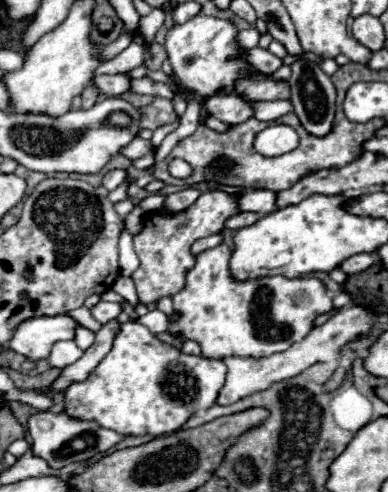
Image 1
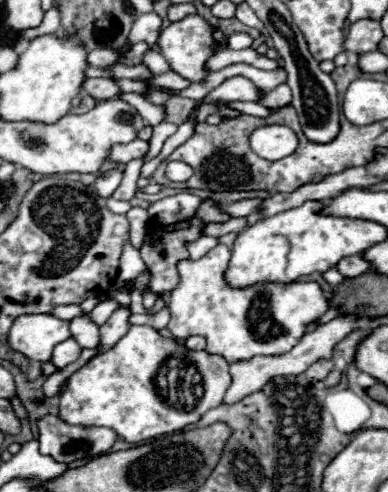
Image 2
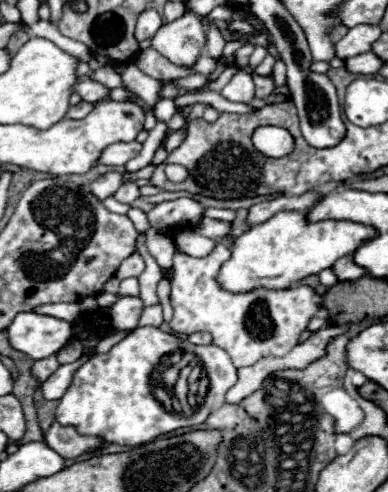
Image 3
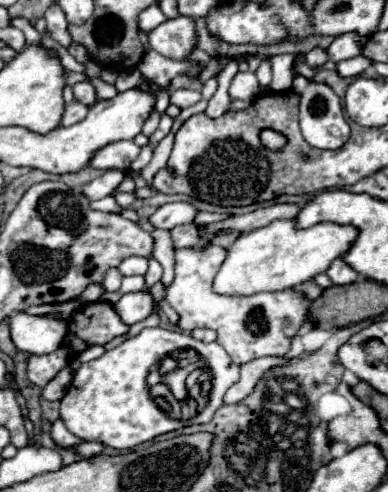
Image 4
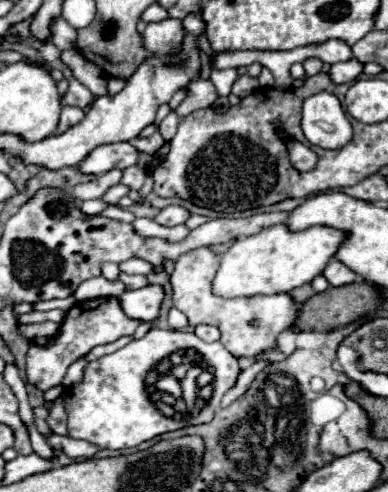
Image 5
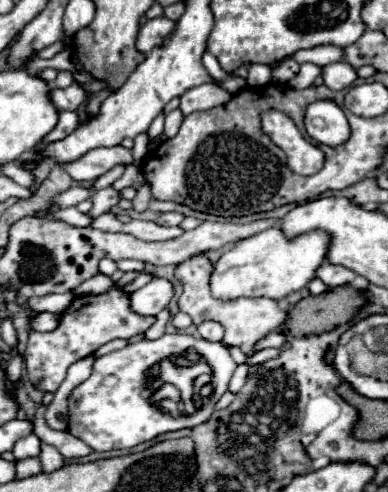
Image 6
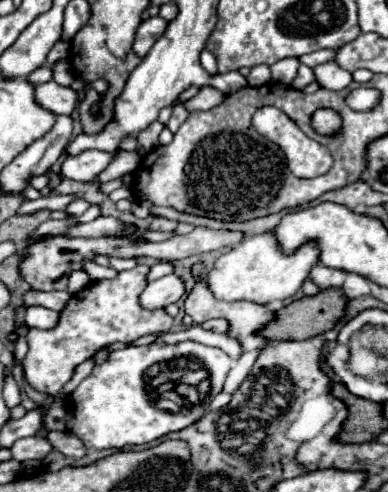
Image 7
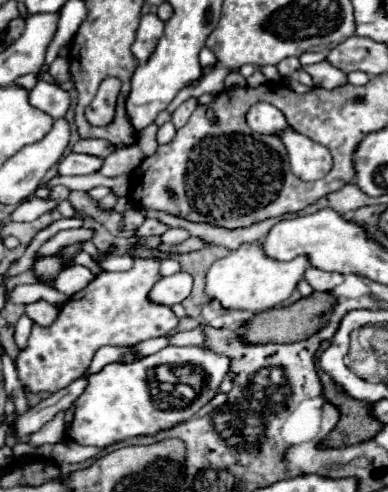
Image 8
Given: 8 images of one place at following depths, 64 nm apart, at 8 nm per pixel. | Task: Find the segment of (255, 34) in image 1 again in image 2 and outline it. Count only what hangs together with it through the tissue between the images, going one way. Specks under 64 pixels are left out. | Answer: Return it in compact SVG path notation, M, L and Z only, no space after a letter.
M244 32L232 34L232 36L228 38L228 46L230 46L232 50L240 50L240 48L248 48L248 46L252 46L252 42L254 42L254 38L252 38L250 34L244 34Z

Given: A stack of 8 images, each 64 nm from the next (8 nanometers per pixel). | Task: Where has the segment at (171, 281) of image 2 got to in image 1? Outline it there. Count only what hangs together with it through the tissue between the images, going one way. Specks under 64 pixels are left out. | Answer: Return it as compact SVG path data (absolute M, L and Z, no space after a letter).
M210 190L200 194L200 198L180 212L152 212L146 220L142 230L134 236L134 252L140 258L138 270L132 274L136 284L136 292L142 304L158 302L164 296L174 296L186 284L188 270L196 264L196 256L192 254L190 246L194 240L216 234L224 228L224 222L240 212L238 206L240 194L228 194L222 190Z

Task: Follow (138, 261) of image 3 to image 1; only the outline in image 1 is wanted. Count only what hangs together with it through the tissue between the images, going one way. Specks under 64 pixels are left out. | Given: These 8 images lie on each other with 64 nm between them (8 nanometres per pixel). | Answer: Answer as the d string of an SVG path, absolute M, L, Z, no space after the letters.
M124 228L120 234L120 274L130 276L138 268L138 256L132 248L132 234Z

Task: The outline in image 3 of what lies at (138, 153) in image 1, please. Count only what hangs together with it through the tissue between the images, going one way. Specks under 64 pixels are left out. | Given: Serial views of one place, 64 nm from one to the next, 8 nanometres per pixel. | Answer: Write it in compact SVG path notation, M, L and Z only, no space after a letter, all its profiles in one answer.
M116 142L110 144L102 156L100 156L100 164L108 164L108 166L124 166L130 158L134 158L138 152L142 150L140 142Z

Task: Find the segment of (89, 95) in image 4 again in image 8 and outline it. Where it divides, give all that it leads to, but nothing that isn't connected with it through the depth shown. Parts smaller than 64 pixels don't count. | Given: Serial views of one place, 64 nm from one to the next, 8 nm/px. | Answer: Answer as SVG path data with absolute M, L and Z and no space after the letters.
M38 80L38 84L30 90L30 104L52 118L62 118L70 110L70 94L58 84Z

